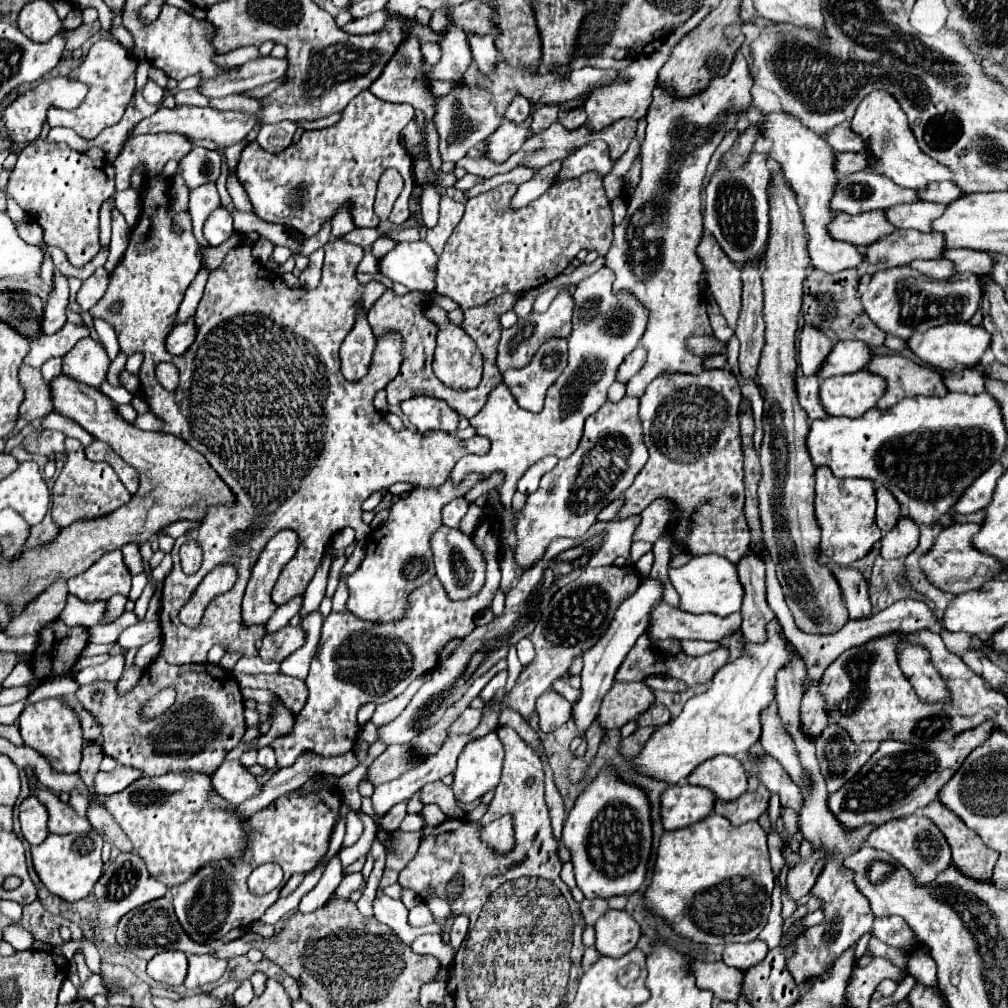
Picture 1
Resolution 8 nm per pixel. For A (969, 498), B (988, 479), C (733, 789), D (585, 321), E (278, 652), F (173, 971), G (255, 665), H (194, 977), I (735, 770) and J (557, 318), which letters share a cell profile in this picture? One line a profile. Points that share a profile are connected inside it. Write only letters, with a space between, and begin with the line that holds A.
A B
C I
D
E
F
G
H
J

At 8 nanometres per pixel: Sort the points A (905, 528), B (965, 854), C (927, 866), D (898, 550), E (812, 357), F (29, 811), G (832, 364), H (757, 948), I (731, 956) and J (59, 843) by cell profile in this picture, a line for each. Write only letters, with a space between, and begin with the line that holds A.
A D
B
C
E
F
G
H I
J

